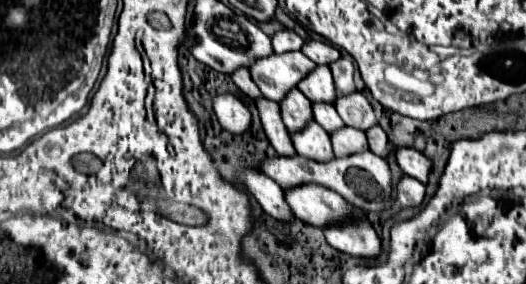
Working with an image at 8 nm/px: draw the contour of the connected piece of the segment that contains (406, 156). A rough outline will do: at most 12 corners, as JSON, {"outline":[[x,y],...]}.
{"outline":[[399,148],[397,164],[407,176],[427,184],[433,162],[415,148]]}

